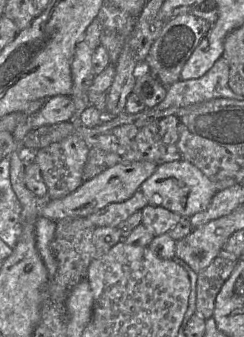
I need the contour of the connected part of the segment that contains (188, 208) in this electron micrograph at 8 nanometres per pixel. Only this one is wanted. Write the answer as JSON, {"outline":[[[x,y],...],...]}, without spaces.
{"outline":[[[185,160],[159,165],[153,174],[142,183],[140,190],[148,204],[166,208],[186,218],[205,210],[217,192],[209,178],[195,165]]]}

